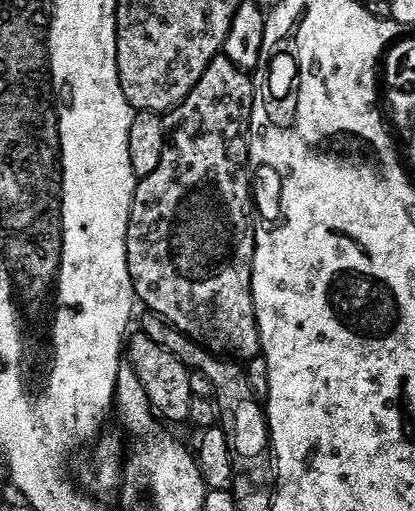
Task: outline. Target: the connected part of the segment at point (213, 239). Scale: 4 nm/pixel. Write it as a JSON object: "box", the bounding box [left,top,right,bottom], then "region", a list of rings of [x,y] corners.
{"box":[126,53,262,360],"region":[[[219,53],[200,72],[200,80],[184,96],[184,100],[178,103],[173,110],[165,115],[164,121],[167,128],[166,147],[162,153],[160,164],[156,164],[153,172],[148,176],[137,179],[134,187],[134,198],[130,201],[130,215],[128,216],[128,228],[126,229],[126,263],[128,264],[128,276],[134,285],[134,293],[137,301],[146,305],[147,311],[159,314],[164,320],[168,320],[180,332],[184,332],[192,340],[196,340],[201,346],[213,350],[235,360],[249,360],[260,354],[262,345],[258,339],[258,325],[254,315],[254,301],[250,291],[250,265],[254,255],[255,223],[250,223],[250,178],[246,175],[248,167],[248,135],[250,133],[250,109],[254,99],[254,84],[251,75],[240,69],[232,59]]]}

